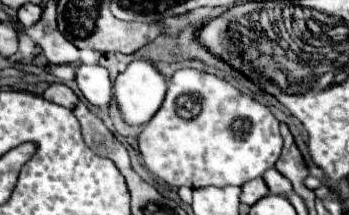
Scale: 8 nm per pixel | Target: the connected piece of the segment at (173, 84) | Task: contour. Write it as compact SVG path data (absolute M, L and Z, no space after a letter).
M180 68L174 72L174 76L168 80L168 92L166 92L166 98L160 106L160 110L154 114L154 118L142 128L140 136L138 136L138 148L140 148L140 154L142 154L142 160L144 160L144 166L164 184L170 184L170 186L190 186L190 188L202 188L202 186L242 186L246 184L248 180L252 178L258 178L264 174L264 170L272 168L280 156L280 150L282 150L282 136L280 136L280 130L278 130L278 120L276 116L272 114L272 110L264 104L260 104L258 100L254 100L250 94L238 90L236 86L232 86L230 82L226 82L224 78L216 76L216 74L208 74L208 72L202 72L202 70L196 70L196 68Z

